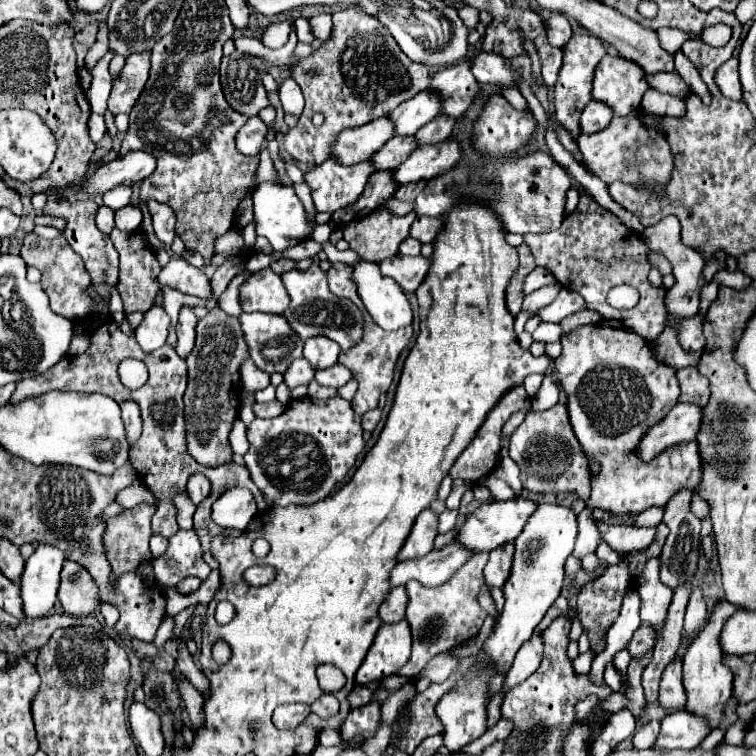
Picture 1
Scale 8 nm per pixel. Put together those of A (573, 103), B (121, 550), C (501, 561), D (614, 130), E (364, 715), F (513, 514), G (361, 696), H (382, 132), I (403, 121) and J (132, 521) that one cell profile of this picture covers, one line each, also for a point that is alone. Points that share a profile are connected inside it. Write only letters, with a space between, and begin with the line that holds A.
A
B J
C
D
E
F
G
H
I

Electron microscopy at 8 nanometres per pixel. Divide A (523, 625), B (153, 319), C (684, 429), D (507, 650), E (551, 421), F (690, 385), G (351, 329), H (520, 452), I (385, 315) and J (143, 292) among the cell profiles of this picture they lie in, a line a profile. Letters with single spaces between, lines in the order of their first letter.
A D
B
C
E H
F
G
I
J

